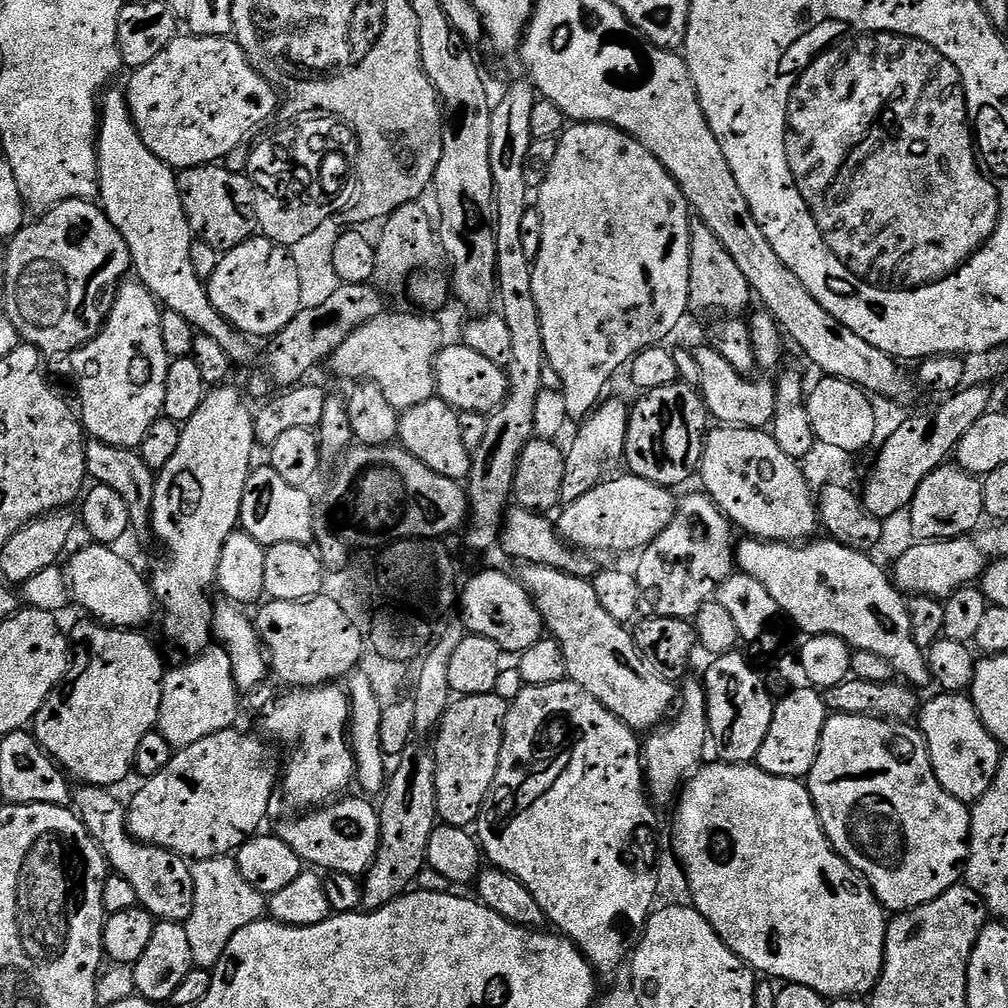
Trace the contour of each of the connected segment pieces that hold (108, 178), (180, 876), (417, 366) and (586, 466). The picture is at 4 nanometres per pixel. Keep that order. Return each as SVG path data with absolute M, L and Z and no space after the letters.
M105 91L98 101L98 127L96 130L96 161L100 179L98 203L118 230L118 234L122 234L122 238L130 250L134 276L136 272L135 279L143 284L148 289L148 293L156 297L167 311L182 314L182 318L186 318L186 322L190 322L190 326L196 329L199 335L214 338L214 342L218 342L218 346L226 354L231 365L246 366L253 360L256 352L255 348L250 345L253 343L240 344L241 333L228 324L226 318L222 318L222 314L218 314L218 310L214 310L208 297L205 281L200 280L198 274L194 274L194 264L190 262L190 246L194 237L192 227L188 225L188 219L184 213L180 191L176 185L177 173L167 164L161 162L148 149L146 142L142 142L128 110L127 95L123 91L112 91Z
M80 786L74 792L74 808L80 821L86 826L86 830L92 835L96 845L104 853L104 859L108 861L111 871L117 876L126 878L134 886L136 903L139 907L147 909L151 915L160 922L188 922L193 919L198 908L198 886L192 877L189 861L165 848L156 848L152 844L142 844L131 832L128 831L128 818L125 802L119 801L112 791L106 788L93 788Z
M385 312L364 323L332 353L330 365L338 375L351 382L370 381L378 385L398 412L433 399L435 356L444 347L446 339L437 317L420 316Z
M605 399L581 423L585 424L577 430L572 445L564 452L562 490L560 491L561 505L578 502L578 498L582 498L582 494L594 490L594 486L609 475L608 468L614 467L616 463L619 465L623 461L630 408L627 403L624 405L620 400L607 400Z

